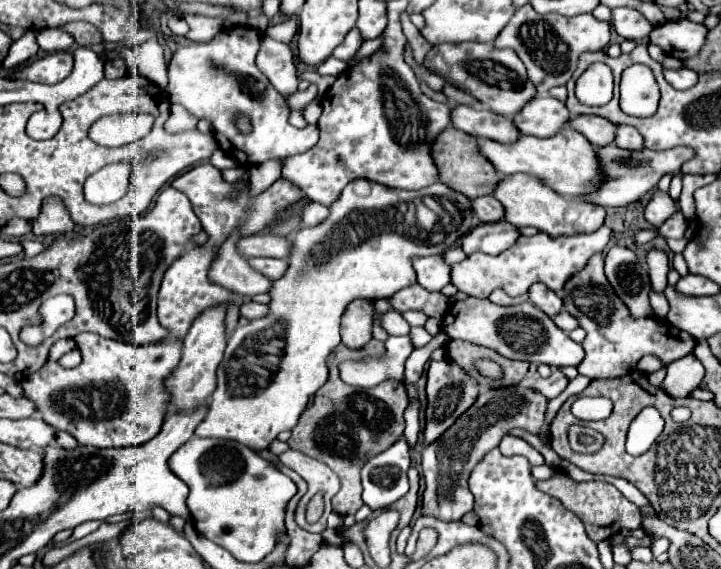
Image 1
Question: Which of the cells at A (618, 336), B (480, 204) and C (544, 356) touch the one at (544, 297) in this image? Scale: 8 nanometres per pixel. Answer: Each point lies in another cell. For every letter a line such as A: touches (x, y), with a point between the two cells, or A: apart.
A: touches (561, 299)
B: apart
C: touches (539, 308)

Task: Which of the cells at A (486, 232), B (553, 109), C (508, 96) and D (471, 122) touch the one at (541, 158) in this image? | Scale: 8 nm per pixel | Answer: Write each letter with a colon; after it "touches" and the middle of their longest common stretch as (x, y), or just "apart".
A: apart
B: touches (542, 137)
C: apart
D: touches (499, 141)

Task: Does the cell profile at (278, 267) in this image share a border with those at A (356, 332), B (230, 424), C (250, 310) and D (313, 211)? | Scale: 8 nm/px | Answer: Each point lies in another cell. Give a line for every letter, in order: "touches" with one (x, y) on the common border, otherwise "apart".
A: apart
B: touches (283, 272)
C: apart
D: apart

